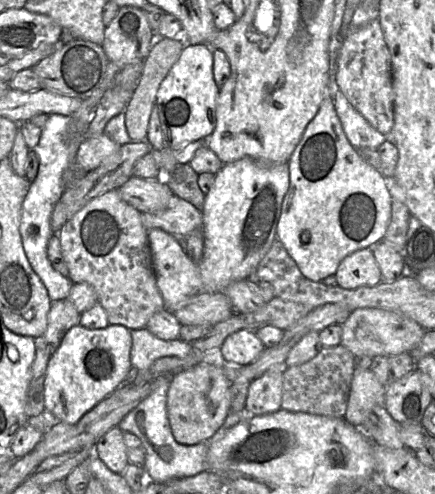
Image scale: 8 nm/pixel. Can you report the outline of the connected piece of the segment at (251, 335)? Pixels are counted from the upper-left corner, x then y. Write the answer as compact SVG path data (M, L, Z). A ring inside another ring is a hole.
M238 330L226 337L217 356L227 364L245 366L251 364L264 352L265 347L254 330Z

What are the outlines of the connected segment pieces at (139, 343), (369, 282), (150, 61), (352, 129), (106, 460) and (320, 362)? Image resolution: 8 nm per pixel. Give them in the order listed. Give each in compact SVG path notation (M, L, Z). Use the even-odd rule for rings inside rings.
M146 328L131 330L131 336L131 364L140 372L147 370L159 358L186 357L192 351L192 343L180 339L163 340Z
M364 248L347 255L335 273L338 286L344 289L373 287L383 281L372 248Z
M162 38L152 45L150 52L144 60L144 70L132 99L125 109L125 125L132 142L146 141L149 119L156 102L156 95L164 78L183 50L182 39Z
M334 91L334 107L347 139L355 149L377 148L388 138L353 107L341 91Z
M119 427L110 429L98 440L94 453L112 472L118 474L122 474L129 464L123 434Z
M343 345L323 347L308 362L283 369L281 408L327 417L344 418L355 370L355 356Z

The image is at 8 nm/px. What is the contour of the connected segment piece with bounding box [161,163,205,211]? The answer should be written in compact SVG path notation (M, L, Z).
M177 163L172 171L163 173L161 178L162 181L166 182L175 196L202 211L205 194L198 186L198 174L189 163Z

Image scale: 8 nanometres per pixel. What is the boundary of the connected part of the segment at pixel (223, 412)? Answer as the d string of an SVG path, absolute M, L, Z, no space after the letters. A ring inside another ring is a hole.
M201 361L170 377L167 393L167 413L177 442L195 445L209 441L223 426L230 413L231 382L224 368L213 361Z

